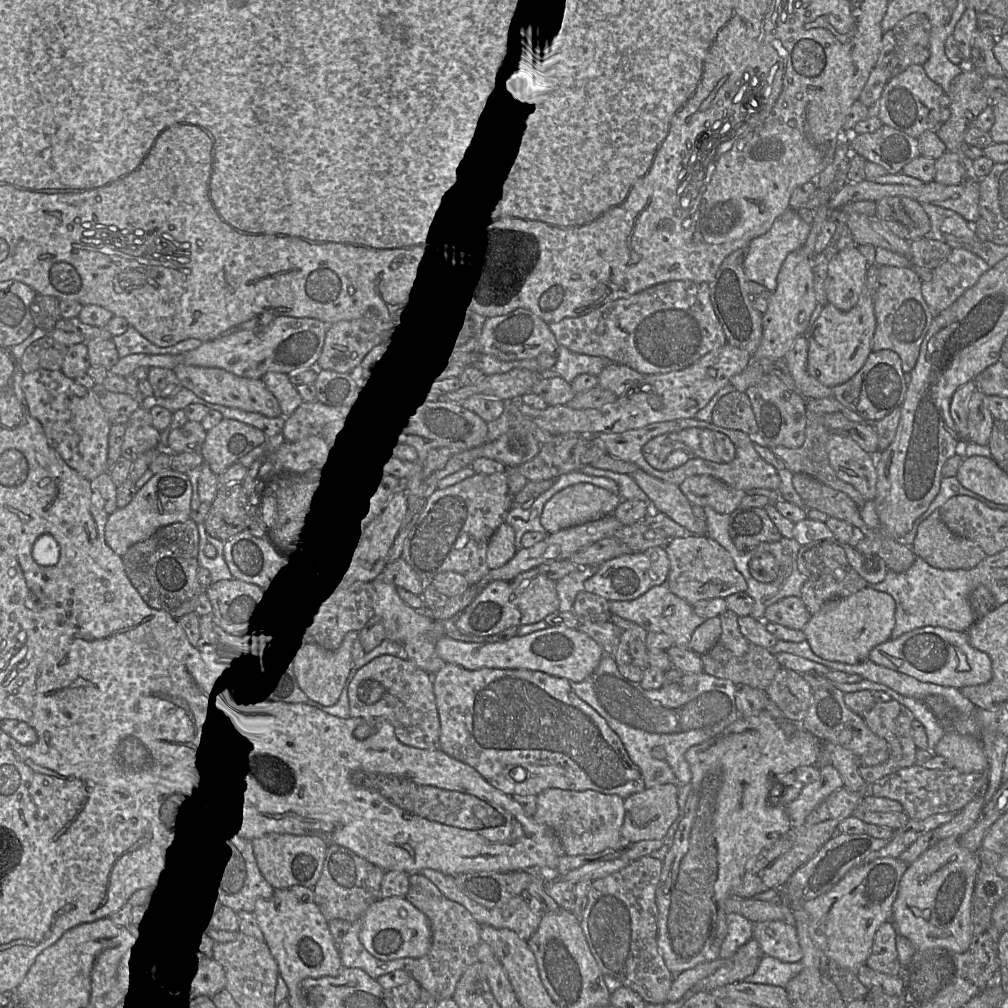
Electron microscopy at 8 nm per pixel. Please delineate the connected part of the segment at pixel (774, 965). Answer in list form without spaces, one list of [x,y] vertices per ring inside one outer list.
[[[763,955],[757,970],[743,981],[785,987],[802,968],[802,959],[799,962],[788,963]]]

